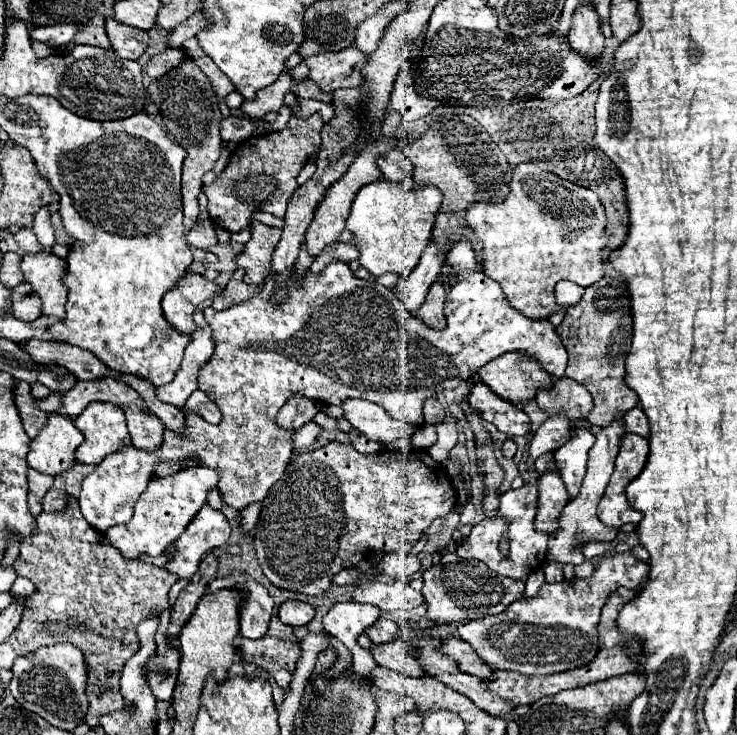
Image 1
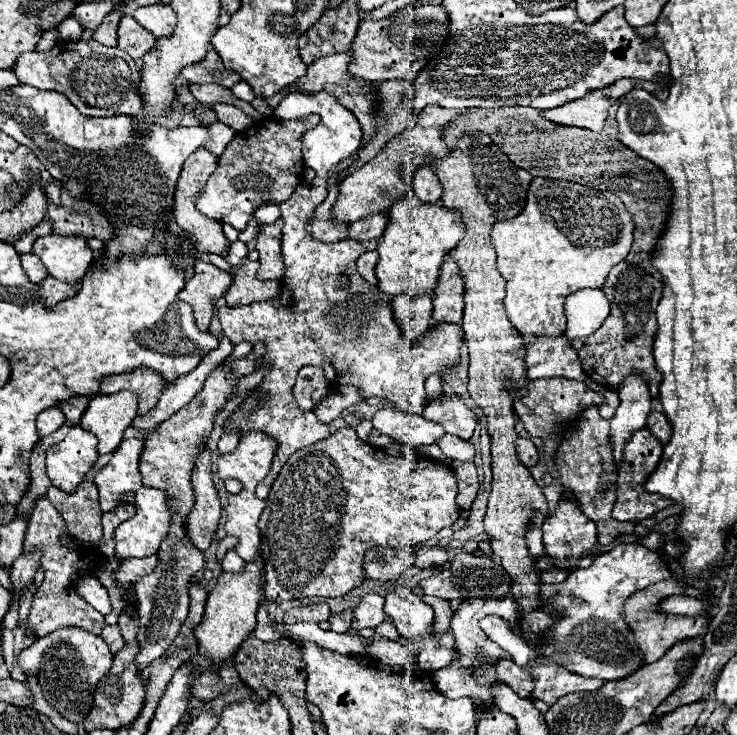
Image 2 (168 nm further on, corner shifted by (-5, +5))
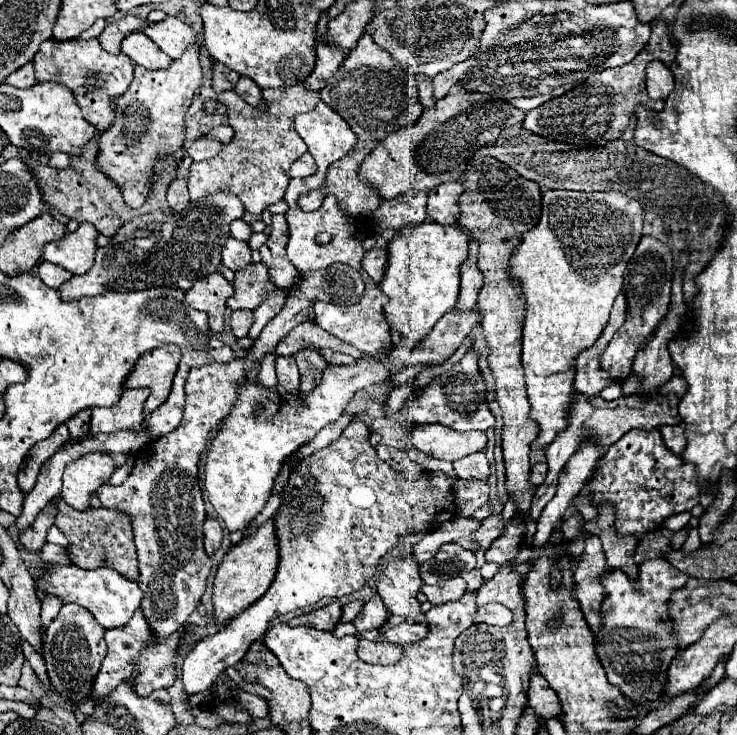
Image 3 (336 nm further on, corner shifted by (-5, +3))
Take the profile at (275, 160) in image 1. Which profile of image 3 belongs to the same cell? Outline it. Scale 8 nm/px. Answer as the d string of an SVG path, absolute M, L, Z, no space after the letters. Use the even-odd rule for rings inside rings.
M302 83L294 87L274 87L264 89L266 111L248 105L236 95L236 91L224 91L218 101L228 107L228 125L234 129L234 139L220 149L220 153L206 161L194 161L190 165L188 189L192 201L202 199L220 189L230 189L244 203L244 221L254 223L262 219L262 211L272 203L278 203L290 181L290 165L306 153L306 143L298 137L292 123L298 113L312 111L320 101L320 93L308 91Z

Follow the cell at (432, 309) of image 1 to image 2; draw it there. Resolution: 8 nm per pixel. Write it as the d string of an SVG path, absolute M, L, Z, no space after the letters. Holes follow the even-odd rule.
M446 257L440 269L440 281L432 293L434 309L432 317L440 323L460 323L462 321L462 279L454 259Z

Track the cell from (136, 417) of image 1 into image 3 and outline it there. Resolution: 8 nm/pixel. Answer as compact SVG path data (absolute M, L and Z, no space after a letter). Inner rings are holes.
M164 345L140 357L134 371L128 375L126 387L150 387L152 395L144 403L144 411L158 409L170 395L172 379L180 363L180 347Z

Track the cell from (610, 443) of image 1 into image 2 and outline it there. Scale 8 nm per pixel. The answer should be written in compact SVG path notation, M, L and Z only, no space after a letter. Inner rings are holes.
M630 375L622 381L618 389L620 405L610 419L610 437L608 445L614 457L614 469L622 465L622 455L624 455L624 445L628 443L628 437L632 437L634 431L642 429L646 425L646 417L650 413L650 393L646 383Z

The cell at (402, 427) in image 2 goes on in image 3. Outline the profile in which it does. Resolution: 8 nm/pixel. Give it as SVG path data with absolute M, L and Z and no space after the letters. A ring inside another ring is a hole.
M416 425L416 429L412 429L412 441L422 453L444 461L456 461L484 451L488 445L486 435L480 431L460 433L444 425Z

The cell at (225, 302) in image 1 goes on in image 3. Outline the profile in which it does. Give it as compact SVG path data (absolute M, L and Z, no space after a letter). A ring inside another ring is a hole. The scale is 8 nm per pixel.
M250 263L242 271L236 271L234 277L234 297L228 299L228 307L232 311L238 309L250 309L254 311L262 301L268 299L268 295L276 289L276 285L270 281L268 269L264 263Z

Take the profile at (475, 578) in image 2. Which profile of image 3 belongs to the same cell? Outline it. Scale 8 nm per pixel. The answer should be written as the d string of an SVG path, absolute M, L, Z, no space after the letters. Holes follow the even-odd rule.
M424 585L422 593L428 597L428 601L432 605L440 605L440 593L442 593L442 585Z

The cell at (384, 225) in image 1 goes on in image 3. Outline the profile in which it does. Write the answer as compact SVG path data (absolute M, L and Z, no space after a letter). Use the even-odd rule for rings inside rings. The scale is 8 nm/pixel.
M422 223L418 227L404 227L404 231L388 245L388 267L384 281L380 281L380 289L384 283L384 295L390 297L390 301L384 305L386 321L392 331L400 333L404 341L414 349L418 347L432 331L436 321L456 307L456 299L460 293L460 265L468 257L468 235L460 231L456 225L446 227L440 223Z

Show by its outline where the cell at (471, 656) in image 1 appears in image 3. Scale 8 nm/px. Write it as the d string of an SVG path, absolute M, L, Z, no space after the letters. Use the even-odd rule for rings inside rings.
M542 675L530 677L530 689L528 689L528 705L542 717L552 719L562 713L560 699L548 685L548 681Z

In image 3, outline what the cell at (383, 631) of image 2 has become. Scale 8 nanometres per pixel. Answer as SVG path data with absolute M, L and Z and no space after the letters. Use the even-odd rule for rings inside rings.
M404 621L398 623L394 627L390 627L384 633L384 639L394 643L394 645L408 645L408 643L416 643L420 639L424 639L424 635L428 635L428 625L426 623L414 623L414 621Z

